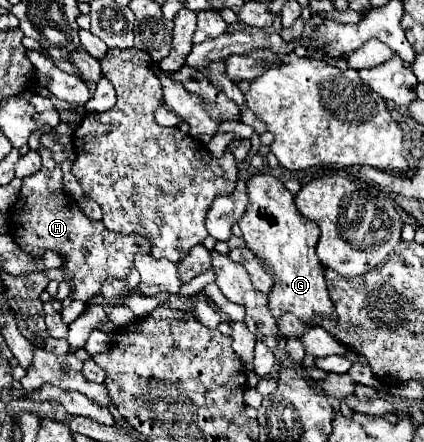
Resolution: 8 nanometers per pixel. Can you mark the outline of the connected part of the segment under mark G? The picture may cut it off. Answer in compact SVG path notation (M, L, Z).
M256 174L248 180L248 196L250 206L246 214L240 218L240 230L244 232L246 246L260 258L270 276L274 278L274 286L270 290L270 312L274 318L290 312L300 320L314 320L316 316L324 316L336 320L334 304L328 296L324 266L316 256L316 242L320 238L318 224L304 218L296 204L294 196L284 188L284 184L268 174Z

